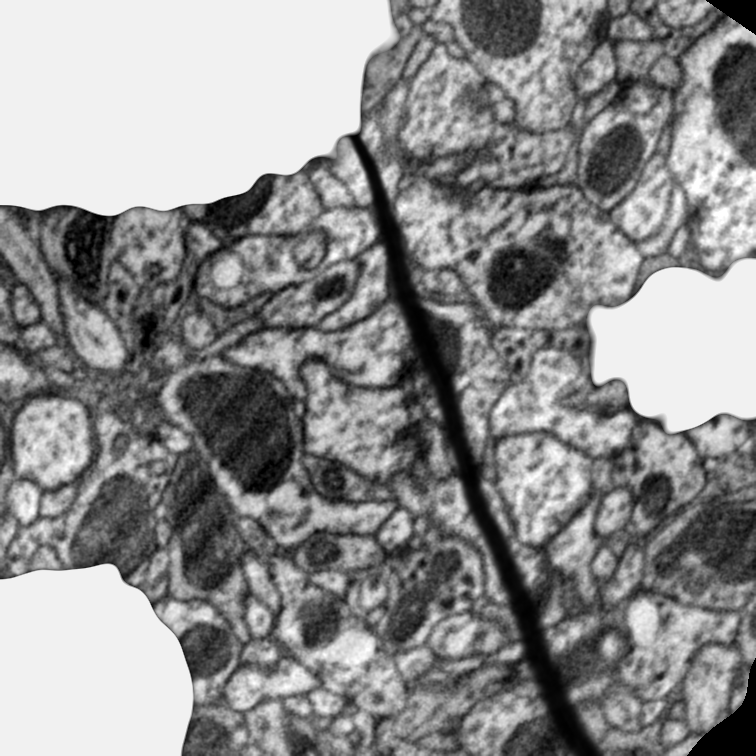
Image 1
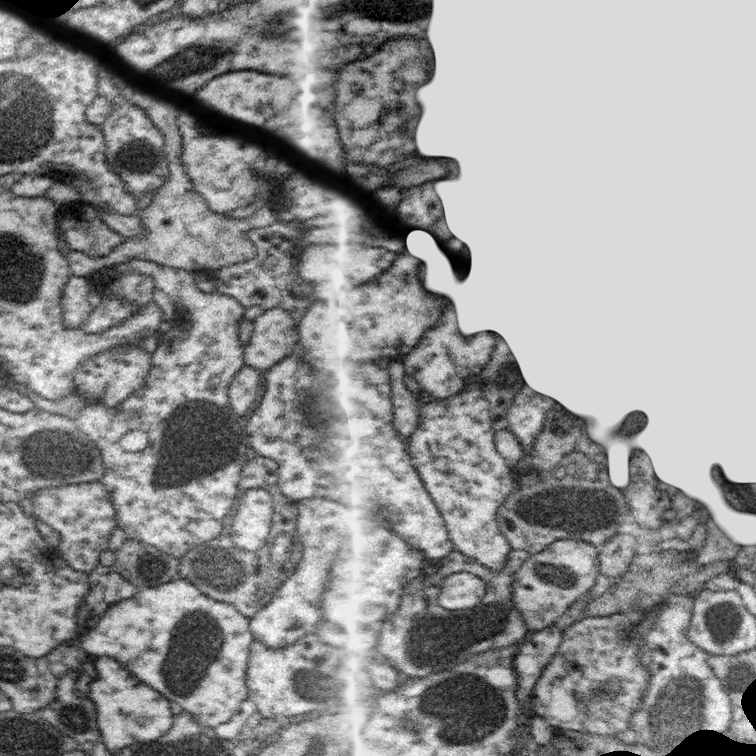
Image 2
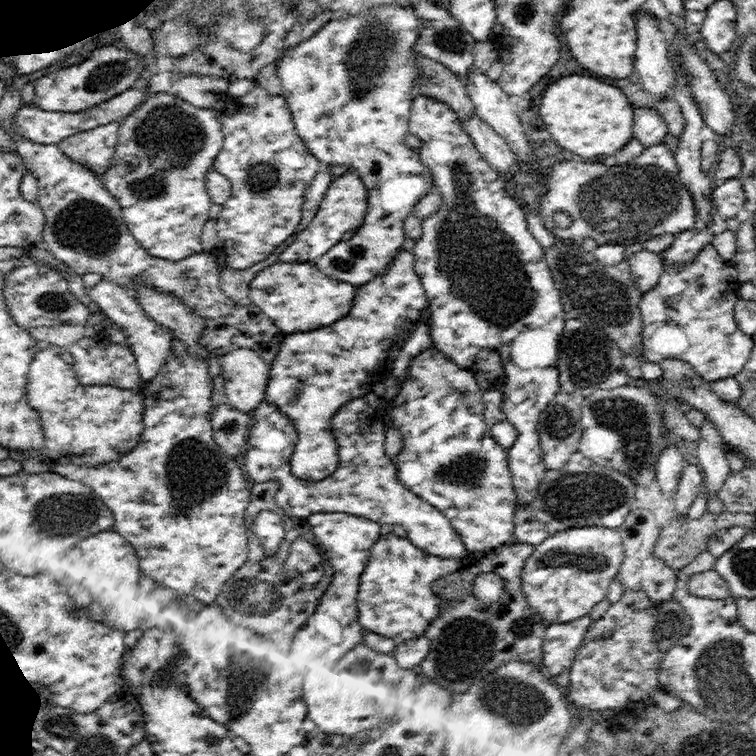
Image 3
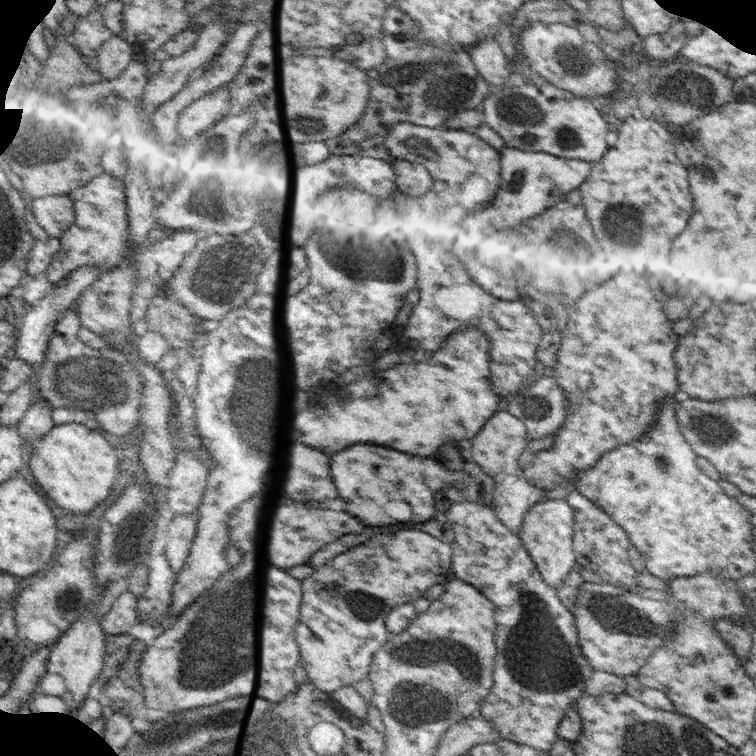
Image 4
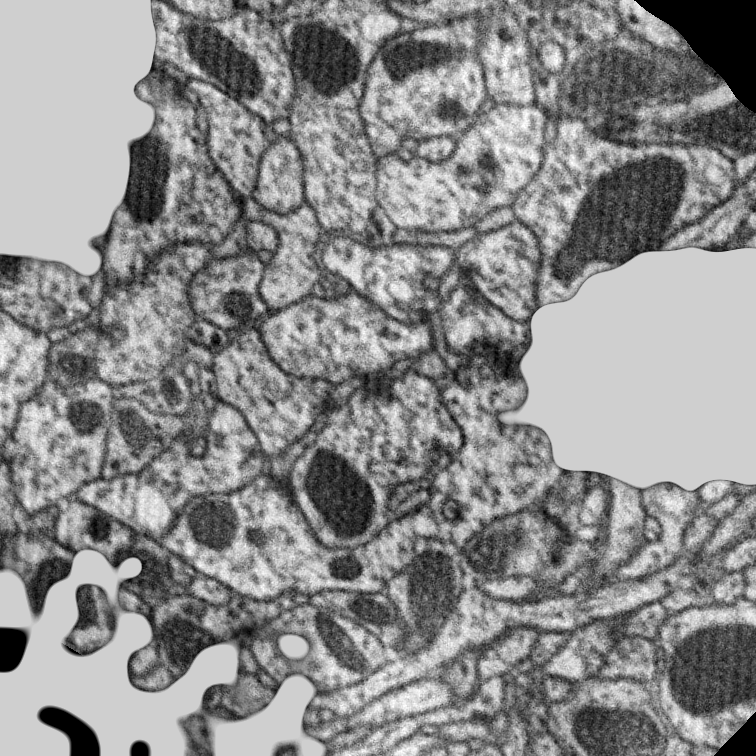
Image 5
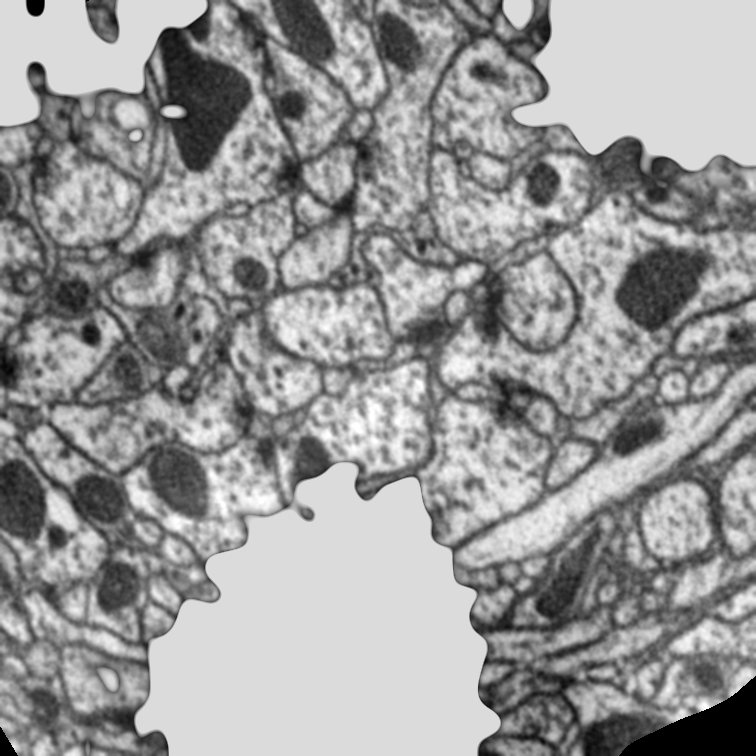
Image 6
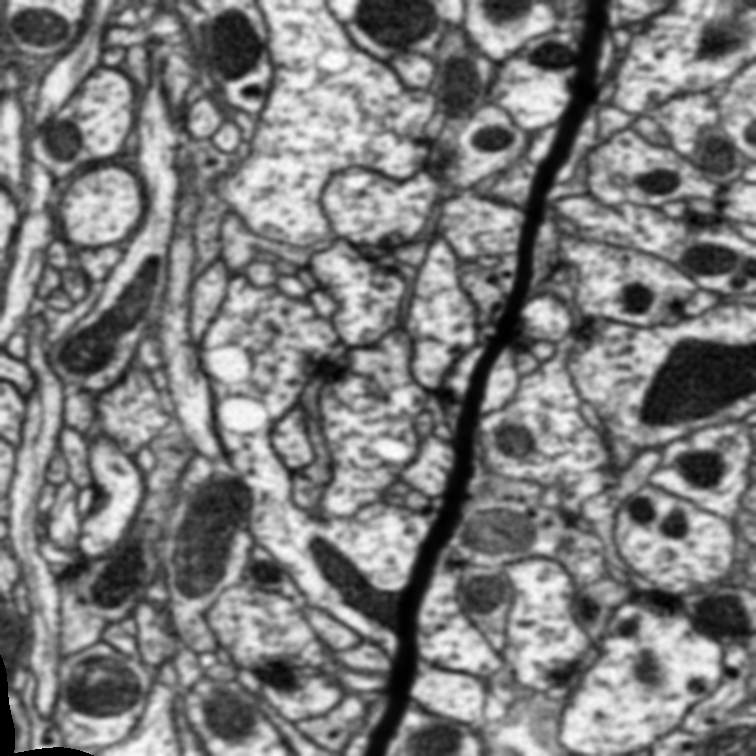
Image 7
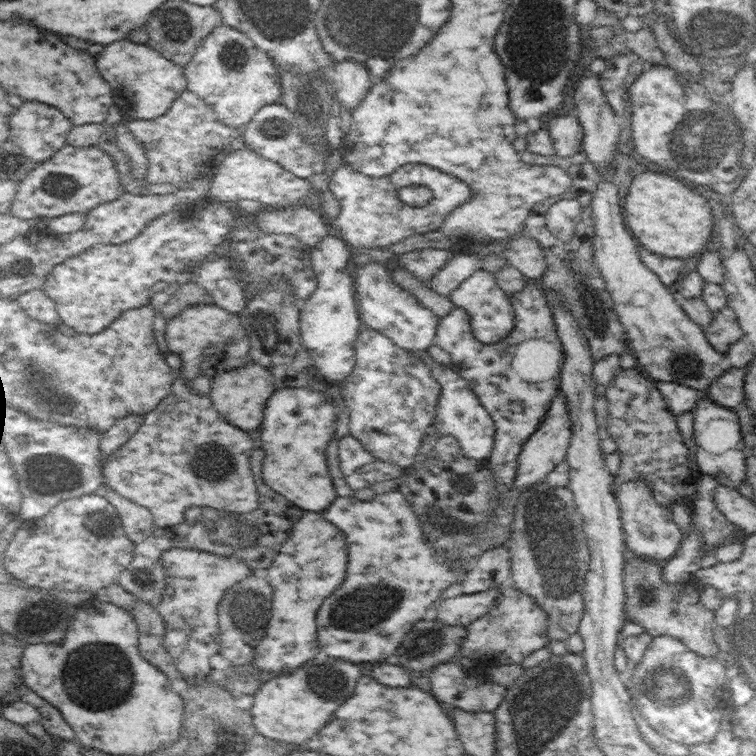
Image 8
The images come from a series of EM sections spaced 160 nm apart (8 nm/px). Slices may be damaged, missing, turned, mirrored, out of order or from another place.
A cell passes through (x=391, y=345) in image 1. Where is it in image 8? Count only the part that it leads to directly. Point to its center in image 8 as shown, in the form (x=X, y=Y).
(x=297, y=425)

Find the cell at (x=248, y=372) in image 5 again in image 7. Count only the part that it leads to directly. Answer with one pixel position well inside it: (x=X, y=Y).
(x=438, y=470)

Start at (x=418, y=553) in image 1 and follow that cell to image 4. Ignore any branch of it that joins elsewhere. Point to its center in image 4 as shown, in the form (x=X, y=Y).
(x=275, y=162)

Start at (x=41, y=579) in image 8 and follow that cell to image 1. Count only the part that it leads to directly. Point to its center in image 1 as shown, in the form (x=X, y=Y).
(x=639, y=216)

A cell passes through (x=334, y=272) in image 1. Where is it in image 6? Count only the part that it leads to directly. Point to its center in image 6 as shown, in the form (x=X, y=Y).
(x=637, y=281)

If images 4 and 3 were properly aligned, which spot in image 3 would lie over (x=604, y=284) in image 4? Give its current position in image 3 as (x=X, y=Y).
(x=237, y=575)

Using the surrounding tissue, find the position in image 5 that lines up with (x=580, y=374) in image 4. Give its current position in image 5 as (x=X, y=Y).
(x=191, y=313)

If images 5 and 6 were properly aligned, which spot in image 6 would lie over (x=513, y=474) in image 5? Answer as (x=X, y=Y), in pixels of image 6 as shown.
(x=484, y=506)

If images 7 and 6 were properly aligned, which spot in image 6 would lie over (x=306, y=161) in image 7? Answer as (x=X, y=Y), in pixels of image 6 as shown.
(x=610, y=336)

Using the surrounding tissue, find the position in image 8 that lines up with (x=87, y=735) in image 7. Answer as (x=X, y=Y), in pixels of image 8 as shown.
(x=679, y=732)

